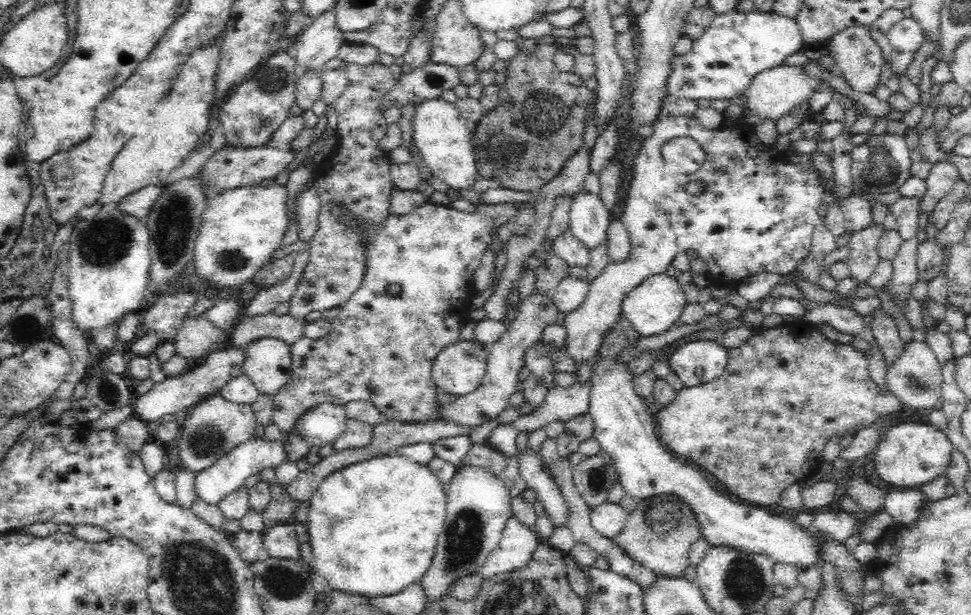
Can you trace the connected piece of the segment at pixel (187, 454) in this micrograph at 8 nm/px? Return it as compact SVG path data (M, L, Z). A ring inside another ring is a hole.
M216 394L188 410L186 419L180 424L181 439L178 442L178 455L183 466L194 473L210 468L227 452L256 434L256 415L250 405L236 404L222 394Z

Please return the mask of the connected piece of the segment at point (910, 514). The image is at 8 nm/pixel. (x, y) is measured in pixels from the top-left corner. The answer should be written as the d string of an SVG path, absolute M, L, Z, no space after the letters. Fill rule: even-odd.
M898 487L885 494L884 507L894 515L895 524L913 521L920 509L917 508L921 491L919 488Z

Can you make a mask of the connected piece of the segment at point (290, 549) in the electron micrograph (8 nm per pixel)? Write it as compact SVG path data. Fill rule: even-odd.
M291 524L276 526L276 528L268 530L268 536L264 540L264 548L266 548L266 556L301 563L300 543L298 542L295 527Z

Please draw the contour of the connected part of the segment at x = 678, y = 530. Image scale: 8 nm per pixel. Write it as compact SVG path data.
M664 495L639 500L635 510L628 514L624 528L609 539L612 544L619 546L628 558L654 571L657 577L677 578L683 577L684 570L688 568L690 545L702 536L701 526L687 504L676 496Z

